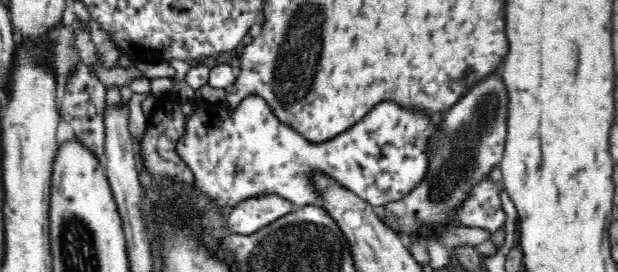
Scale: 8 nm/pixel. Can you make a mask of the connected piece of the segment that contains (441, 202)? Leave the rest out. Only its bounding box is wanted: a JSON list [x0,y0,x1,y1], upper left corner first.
[376,72,508,242]

